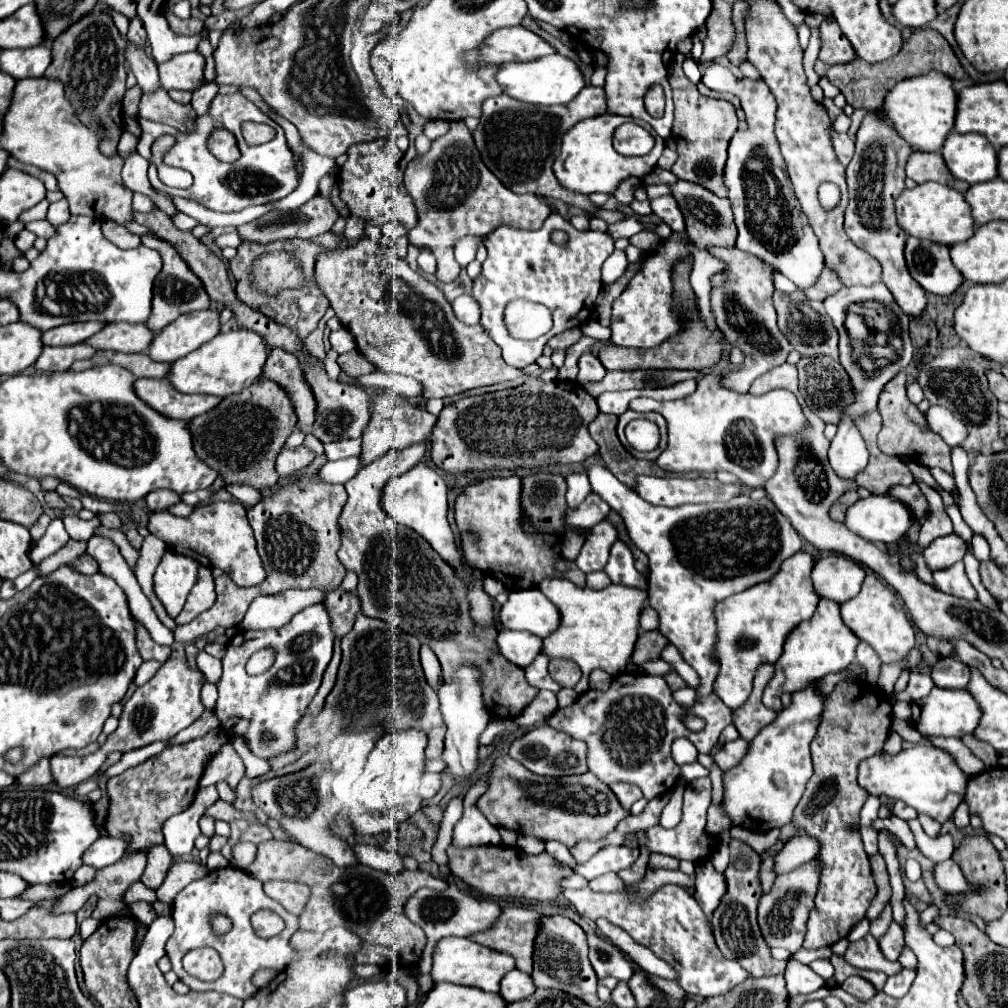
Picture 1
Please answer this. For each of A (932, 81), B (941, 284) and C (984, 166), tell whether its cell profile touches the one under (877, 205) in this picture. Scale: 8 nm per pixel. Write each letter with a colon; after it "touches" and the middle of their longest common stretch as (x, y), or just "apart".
A: touches (896, 130)
B: touches (909, 270)
C: apart

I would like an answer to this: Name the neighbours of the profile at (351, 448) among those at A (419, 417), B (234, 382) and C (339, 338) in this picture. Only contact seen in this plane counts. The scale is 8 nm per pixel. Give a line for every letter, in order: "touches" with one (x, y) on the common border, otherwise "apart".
A: touches (361, 446)
B: apart
C: apart

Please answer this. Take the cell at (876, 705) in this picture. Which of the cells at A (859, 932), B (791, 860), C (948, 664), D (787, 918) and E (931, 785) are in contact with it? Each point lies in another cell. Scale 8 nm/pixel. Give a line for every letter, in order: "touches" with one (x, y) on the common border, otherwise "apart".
A: touches (854, 926)
B: touches (818, 840)
C: apart
D: touches (814, 899)
E: touches (857, 772)

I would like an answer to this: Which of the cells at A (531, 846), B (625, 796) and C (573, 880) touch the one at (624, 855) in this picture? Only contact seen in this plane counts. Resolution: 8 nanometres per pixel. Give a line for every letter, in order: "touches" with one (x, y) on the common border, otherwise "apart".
A: apart
B: apart
C: touches (580, 875)

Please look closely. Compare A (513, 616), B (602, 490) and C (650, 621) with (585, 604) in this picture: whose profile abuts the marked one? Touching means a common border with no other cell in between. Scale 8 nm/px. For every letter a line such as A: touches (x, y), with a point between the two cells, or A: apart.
A: touches (557, 609)
B: touches (648, 596)
C: touches (640, 615)

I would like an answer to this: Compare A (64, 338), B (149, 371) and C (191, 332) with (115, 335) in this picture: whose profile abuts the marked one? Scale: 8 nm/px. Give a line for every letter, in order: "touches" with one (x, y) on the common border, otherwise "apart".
A: touches (95, 333)
B: touches (131, 352)
C: touches (151, 342)

